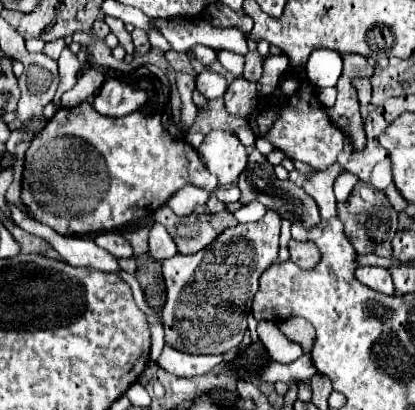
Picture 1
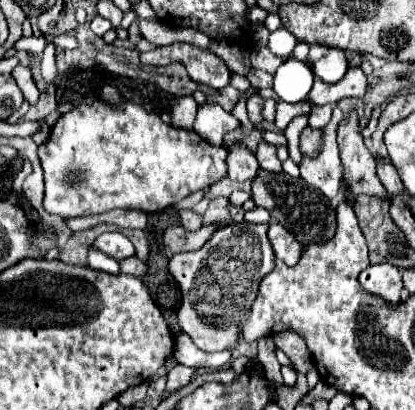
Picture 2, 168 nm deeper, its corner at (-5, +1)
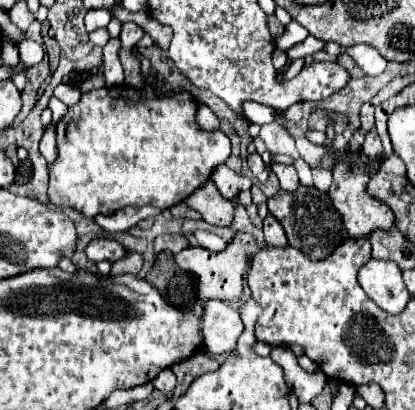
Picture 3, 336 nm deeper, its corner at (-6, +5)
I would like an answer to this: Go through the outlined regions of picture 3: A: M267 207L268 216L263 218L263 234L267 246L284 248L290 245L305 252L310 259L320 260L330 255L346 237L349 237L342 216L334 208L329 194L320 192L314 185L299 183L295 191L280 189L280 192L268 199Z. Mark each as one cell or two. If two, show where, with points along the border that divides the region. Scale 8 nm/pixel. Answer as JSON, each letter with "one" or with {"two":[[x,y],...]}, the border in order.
{"A":{"two":[[268,213],[282,227],[288,244]]}}

